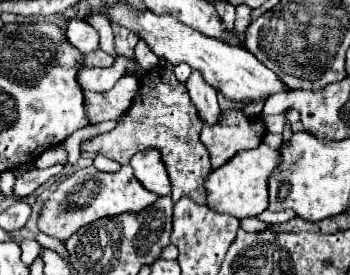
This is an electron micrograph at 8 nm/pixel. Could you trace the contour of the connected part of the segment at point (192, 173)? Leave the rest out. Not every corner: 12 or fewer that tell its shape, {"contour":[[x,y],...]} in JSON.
{"contour":[[168,69],[140,79],[128,115],[82,143],[120,165],[158,149],[172,199],[206,205],[200,117]]}

